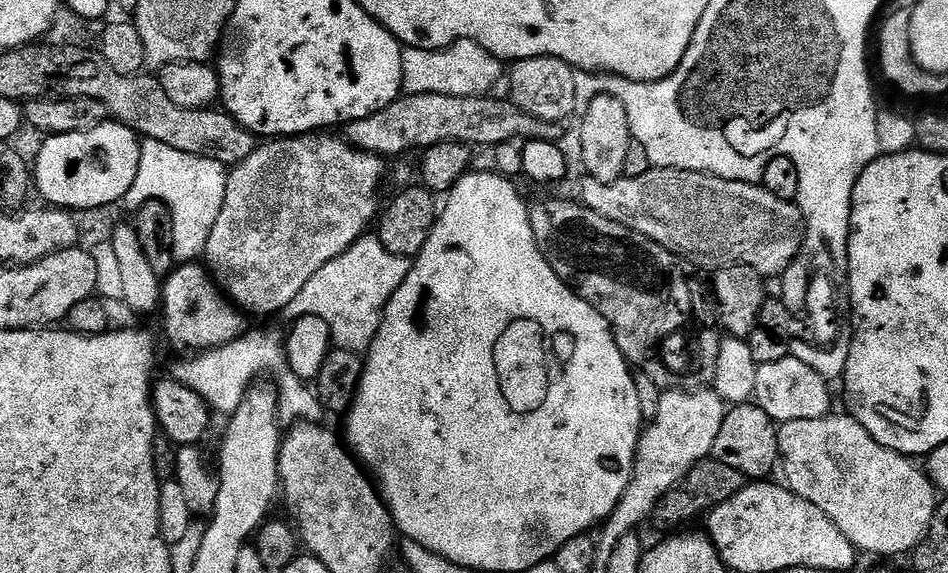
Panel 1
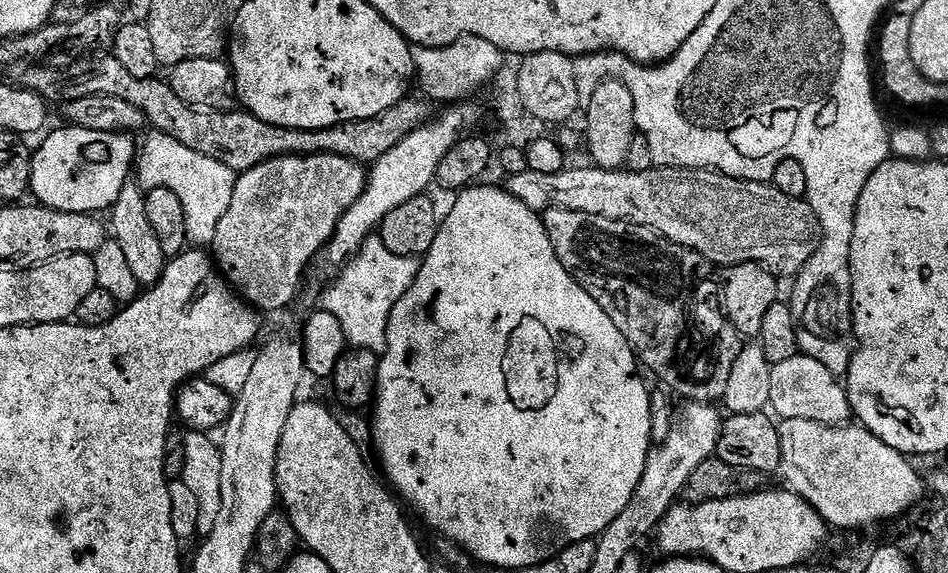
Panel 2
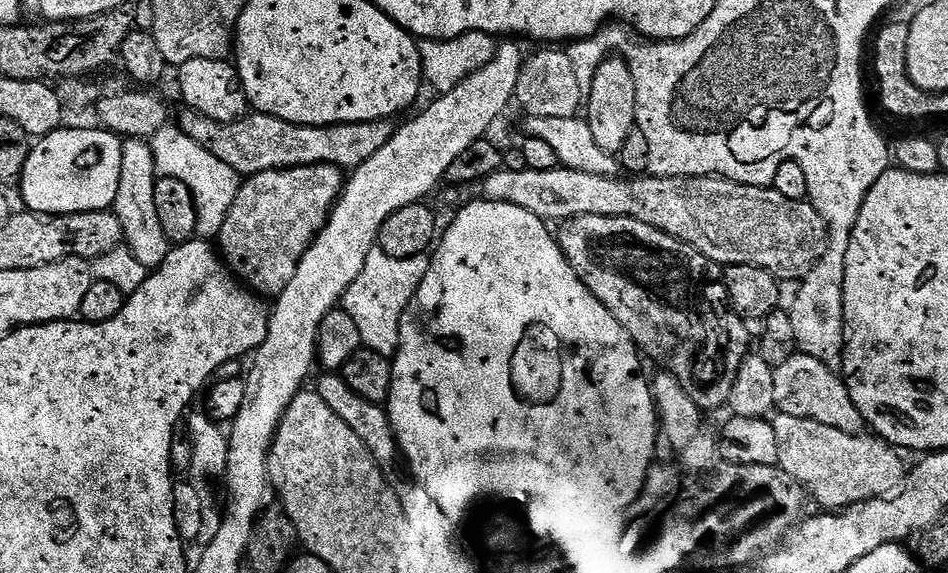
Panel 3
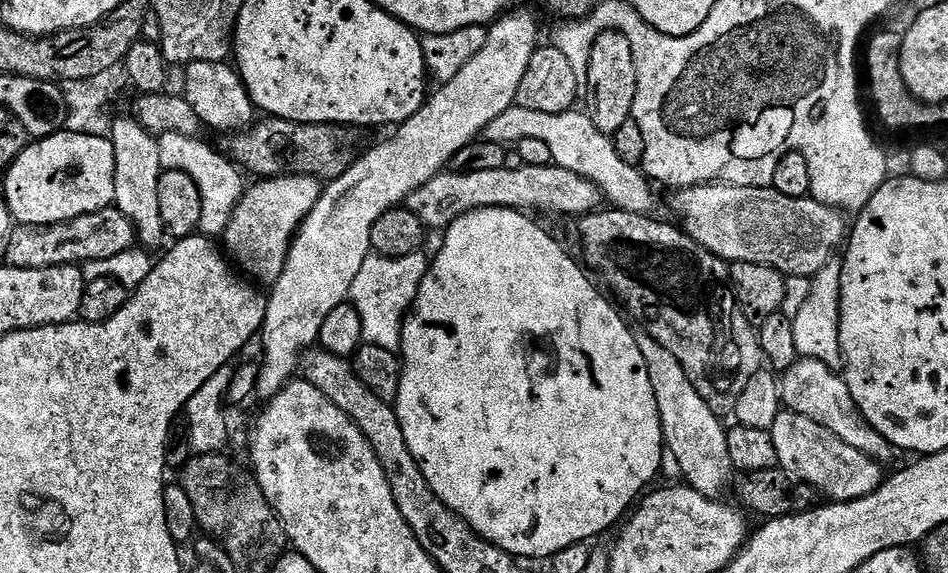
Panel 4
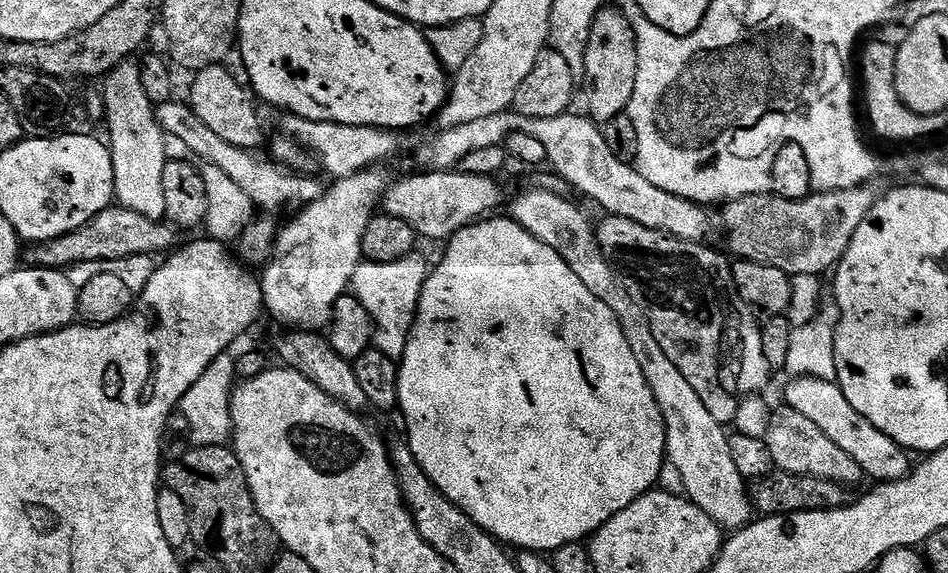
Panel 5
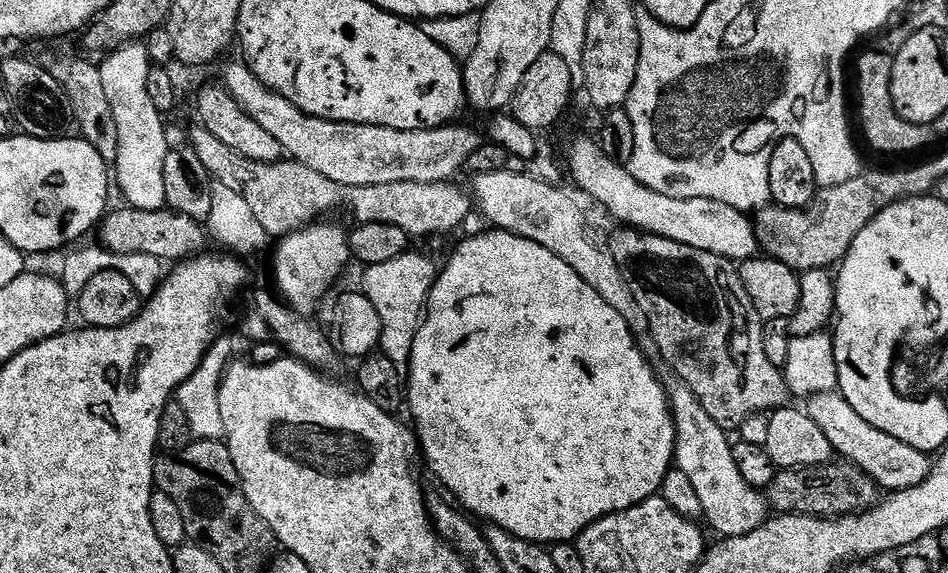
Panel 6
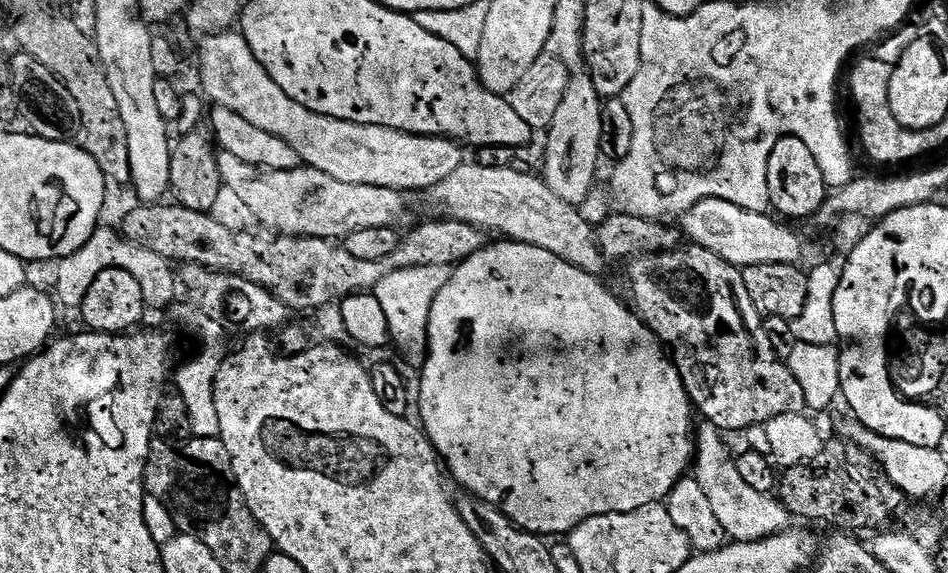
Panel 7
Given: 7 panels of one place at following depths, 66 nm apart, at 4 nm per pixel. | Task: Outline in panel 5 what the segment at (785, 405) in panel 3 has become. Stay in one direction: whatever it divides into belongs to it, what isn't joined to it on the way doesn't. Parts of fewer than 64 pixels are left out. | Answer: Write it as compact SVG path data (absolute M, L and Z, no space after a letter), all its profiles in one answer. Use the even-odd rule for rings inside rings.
M797 376L787 382L789 384L788 389L784 392L783 403L798 414L802 414L802 418L810 418L810 422L814 422L814 426L818 426L818 430L822 430L826 434L826 438L830 438L830 442L834 442L834 446L846 450L846 454L850 454L850 458L854 458L854 462L858 462L860 471L865 477L873 476L873 481L887 482L902 480L908 475L910 471L909 453L901 448L898 442L894 442L886 434L882 434L882 430L874 427L866 417L858 414L858 410L854 410L854 406L850 406L846 394L835 380L823 380L814 376Z

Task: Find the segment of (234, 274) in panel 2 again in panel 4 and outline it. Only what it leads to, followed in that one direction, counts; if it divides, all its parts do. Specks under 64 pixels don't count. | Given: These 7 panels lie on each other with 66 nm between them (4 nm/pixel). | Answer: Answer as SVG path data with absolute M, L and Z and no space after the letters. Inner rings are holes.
M269 176L257 179L255 183L238 202L224 231L222 244L225 244L223 247L234 261L235 267L245 277L251 278L257 285L271 286L282 274L288 247L299 231L300 224L314 210L322 184L312 176Z

